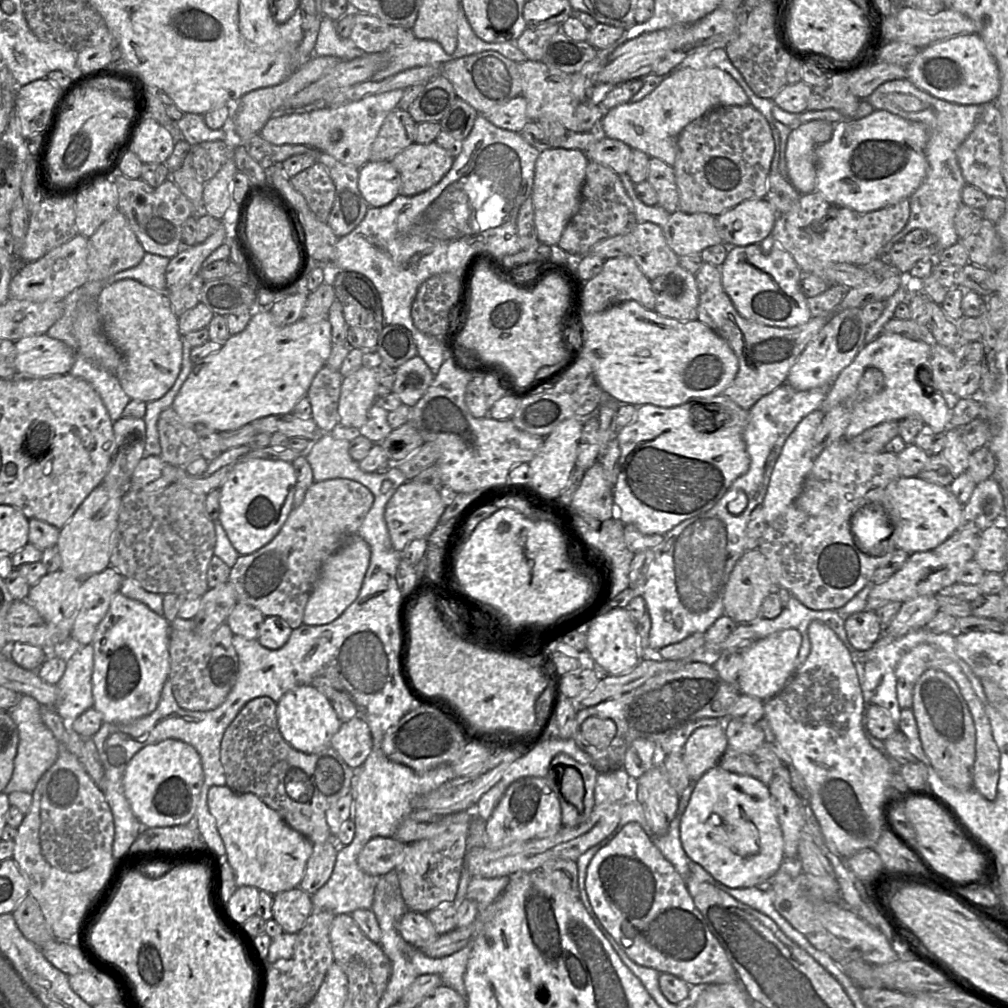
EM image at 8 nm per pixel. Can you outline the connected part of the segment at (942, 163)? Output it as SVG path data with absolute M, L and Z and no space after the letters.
M907 78L887 81L863 100L875 110L885 110L903 119L920 123L930 133L926 145L927 176L909 197L910 215L907 224L883 247L883 252L889 251L895 243L903 240L914 229L925 229L935 235L938 251L954 245L960 241L955 228L955 216L963 204L962 191L966 186L956 152L974 129L982 106L956 104L936 98L916 87Z

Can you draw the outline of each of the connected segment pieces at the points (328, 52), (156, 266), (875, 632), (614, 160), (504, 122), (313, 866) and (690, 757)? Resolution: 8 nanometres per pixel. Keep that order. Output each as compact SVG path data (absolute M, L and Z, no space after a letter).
M324 16L322 17L318 35L317 35L317 39L316 39L316 43L315 43L315 47L314 47L314 55L316 55L316 56L334 56L334 57L340 58L341 60L352 60L355 58L362 57L365 54L372 54L372 53L365 53L362 50L358 49L350 38L340 37L336 32L335 22L332 21L328 17L324 17Z
M146 253L137 266L111 276L107 280L107 284L119 280L132 279L160 293L168 293L166 269L170 259L164 256Z
M864 610L845 619L845 631L849 643L858 651L867 651L874 646L885 631L876 613Z
M602 136L585 151L585 154L590 161L606 166L621 175L629 169L631 151L624 142Z
M523 95L513 98L500 107L493 108L484 116L493 125L516 133L519 133L529 121L527 102Z
M333 838L324 843L313 843L313 851L299 888L313 895L327 883L335 866L337 845L339 844L334 842Z
M720 726L695 730L688 738L682 754L690 778L697 781L717 766L728 747L727 737Z

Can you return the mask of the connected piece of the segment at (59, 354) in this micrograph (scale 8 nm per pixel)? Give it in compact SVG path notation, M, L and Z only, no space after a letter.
M47 334L22 338L15 343L15 368L19 377L47 378L69 373L74 352Z

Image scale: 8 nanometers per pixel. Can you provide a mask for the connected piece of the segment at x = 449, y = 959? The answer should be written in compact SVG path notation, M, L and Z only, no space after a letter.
M471 945L442 957L427 956L422 952L410 952L409 959L418 974L439 975L445 986L464 995L464 973L471 952Z

